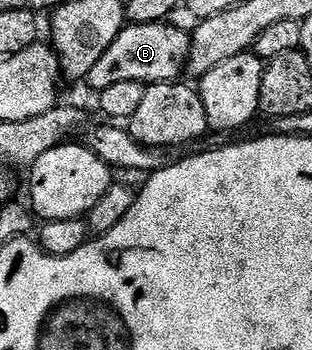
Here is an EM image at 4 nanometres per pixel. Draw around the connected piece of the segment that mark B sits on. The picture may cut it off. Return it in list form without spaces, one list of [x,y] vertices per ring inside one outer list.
[[[172,22],[152,23],[151,25],[139,25],[129,23],[111,41],[107,53],[95,61],[95,69],[91,69],[87,80],[88,86],[94,87],[94,92],[99,93],[103,89],[111,89],[111,85],[120,85],[123,81],[135,81],[136,83],[171,83],[182,78],[189,62],[190,32],[180,31],[172,27]]]

